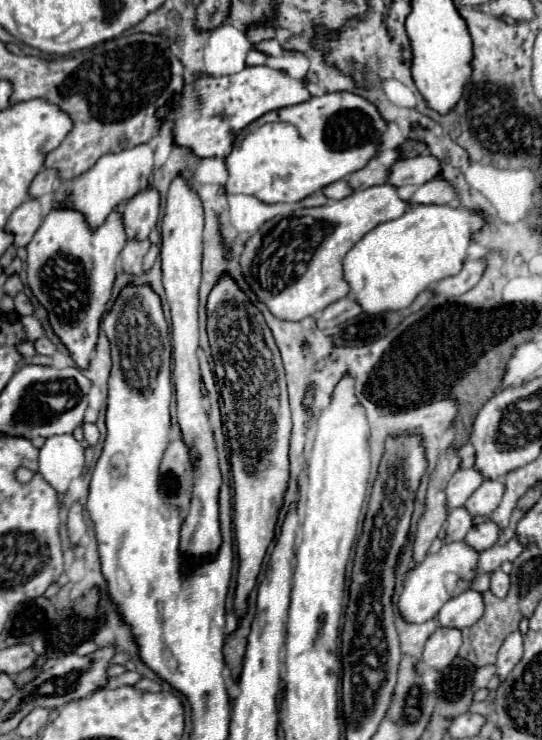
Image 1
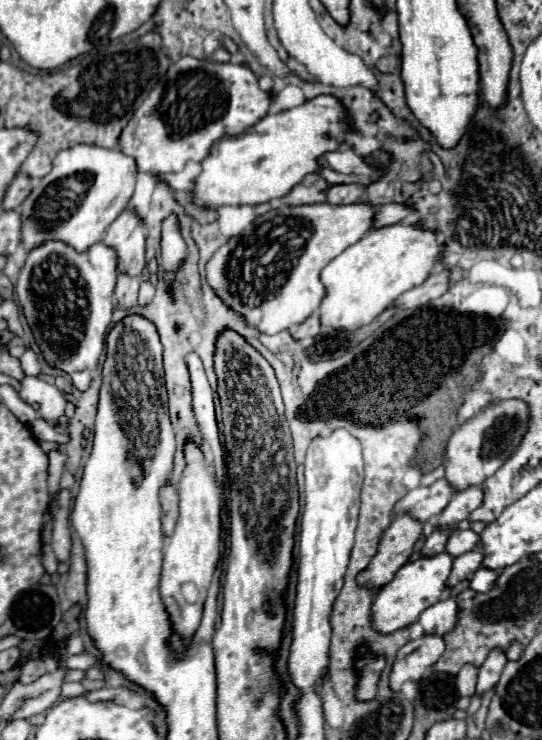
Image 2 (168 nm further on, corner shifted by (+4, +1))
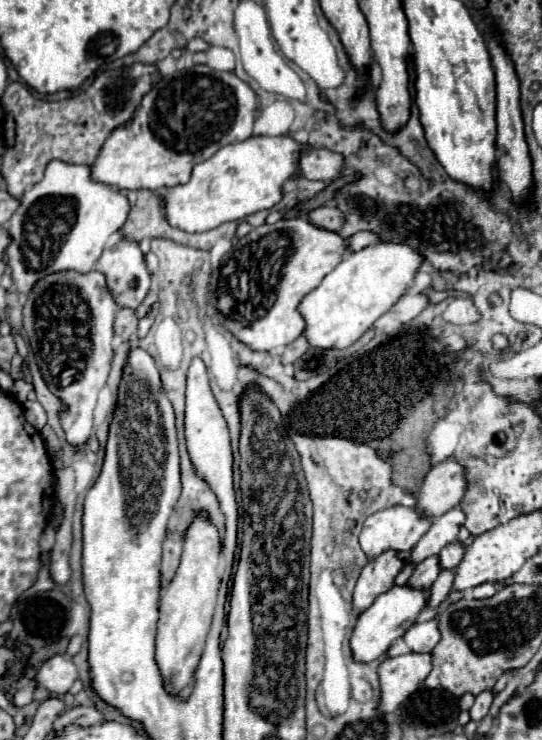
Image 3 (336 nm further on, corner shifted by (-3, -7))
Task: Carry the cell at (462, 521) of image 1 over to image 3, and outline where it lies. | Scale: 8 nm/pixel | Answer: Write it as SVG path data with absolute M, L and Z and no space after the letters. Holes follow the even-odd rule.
M429 556L427 560L417 564L417 568L415 568L415 572L413 572L413 576L409 578L407 584L413 586L413 588L429 588L437 580L439 572L441 572L439 558L437 556Z

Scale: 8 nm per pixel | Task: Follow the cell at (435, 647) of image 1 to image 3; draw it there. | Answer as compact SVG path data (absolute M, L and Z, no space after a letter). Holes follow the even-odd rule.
M409 652L403 656L387 658L379 666L379 680L381 680L381 700L379 710L393 712L403 706L415 692L421 682L431 672L431 654L417 654Z

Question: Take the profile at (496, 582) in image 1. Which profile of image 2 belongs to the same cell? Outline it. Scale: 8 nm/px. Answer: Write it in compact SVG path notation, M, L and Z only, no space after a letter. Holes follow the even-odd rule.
M478 568L470 578L470 588L476 592L488 592L496 578L498 578L496 572L488 572L488 568Z

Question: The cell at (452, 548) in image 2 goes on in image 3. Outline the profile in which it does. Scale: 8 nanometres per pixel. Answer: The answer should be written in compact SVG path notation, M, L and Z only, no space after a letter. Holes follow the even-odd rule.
M459 540L447 544L439 552L439 564L441 564L441 568L457 568L459 560L463 560L463 552L467 552L467 548Z

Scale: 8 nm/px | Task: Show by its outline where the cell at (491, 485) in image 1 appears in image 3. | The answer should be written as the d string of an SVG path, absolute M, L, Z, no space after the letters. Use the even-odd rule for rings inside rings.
M459 506L453 508L453 510L449 510L443 516L435 518L431 530L413 548L411 562L419 564L421 560L425 560L429 556L435 556L447 544L455 542L457 540L457 534L459 534L459 528L463 526L463 520L465 520L465 516L463 516L463 510Z

